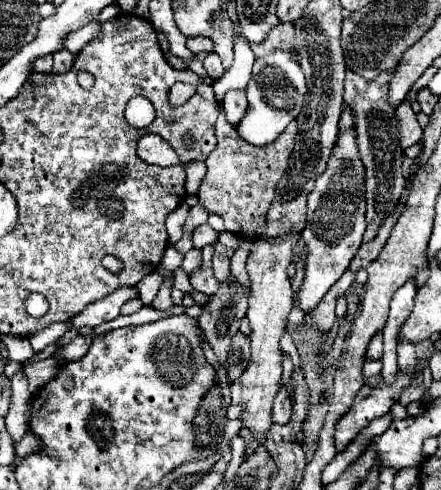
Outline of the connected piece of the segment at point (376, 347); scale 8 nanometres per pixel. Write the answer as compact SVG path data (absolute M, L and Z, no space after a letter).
M381 332L377 336L373 336L371 344L369 344L369 350L367 350L367 360L371 358L381 358L383 354L383 338L381 338Z

